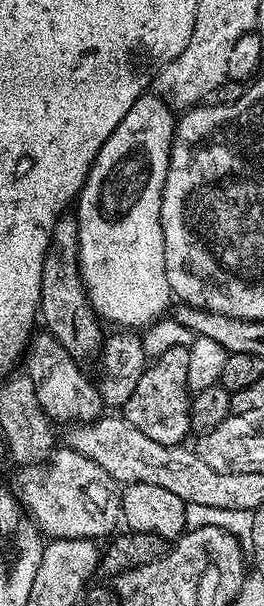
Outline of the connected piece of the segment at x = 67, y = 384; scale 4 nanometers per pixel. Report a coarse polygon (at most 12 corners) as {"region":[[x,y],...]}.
{"region":[[47,331],[27,350],[39,407],[54,423],[88,423],[101,393]]}

